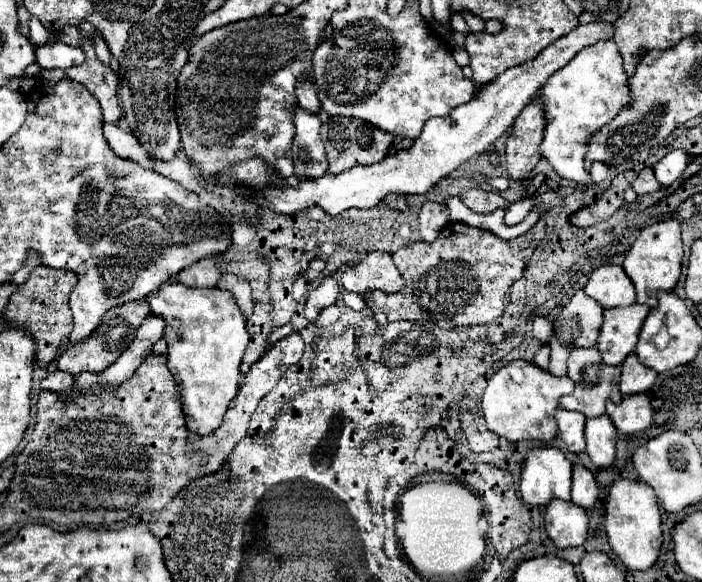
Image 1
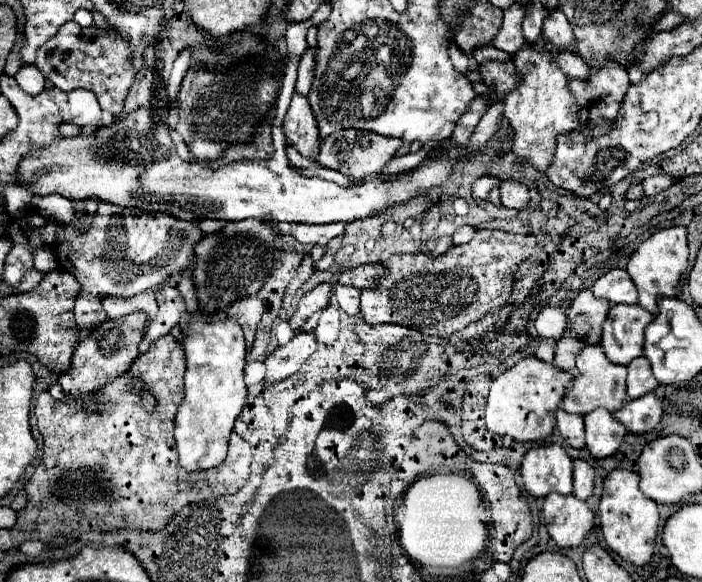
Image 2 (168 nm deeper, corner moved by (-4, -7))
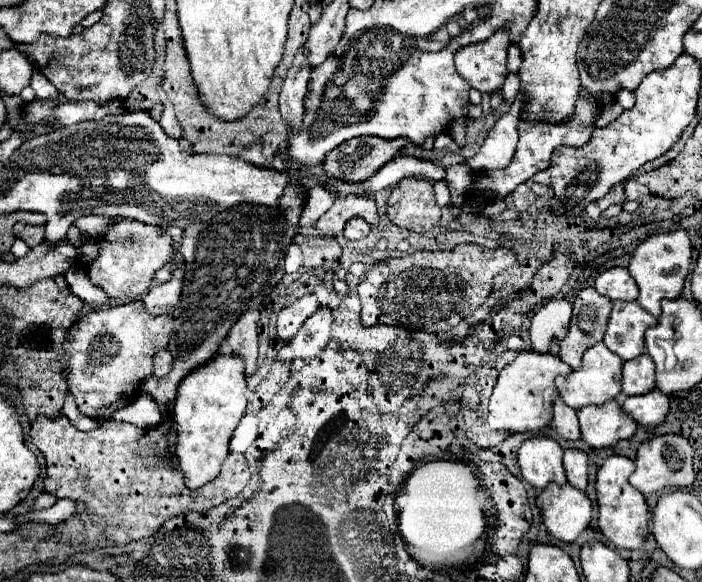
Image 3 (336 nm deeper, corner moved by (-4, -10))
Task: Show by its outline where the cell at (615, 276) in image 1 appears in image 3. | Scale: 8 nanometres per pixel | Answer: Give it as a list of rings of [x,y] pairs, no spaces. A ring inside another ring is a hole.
[[[616,266],[610,270],[604,270],[596,282],[594,288],[608,296],[610,300],[636,300],[638,298],[638,288],[636,282],[632,280],[632,276],[628,274],[626,268]]]

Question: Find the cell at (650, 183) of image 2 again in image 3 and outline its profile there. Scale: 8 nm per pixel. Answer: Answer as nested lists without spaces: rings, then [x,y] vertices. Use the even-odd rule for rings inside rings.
[[[624,180],[622,188],[624,188],[624,194],[626,194],[628,200],[640,200],[644,196],[650,196],[648,190],[642,184],[638,184],[636,180]]]

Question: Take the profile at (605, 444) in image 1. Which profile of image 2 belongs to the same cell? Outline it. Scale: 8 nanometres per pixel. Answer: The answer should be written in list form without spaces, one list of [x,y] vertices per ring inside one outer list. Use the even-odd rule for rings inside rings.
[[[594,409],[592,413],[584,415],[584,427],[586,449],[594,459],[606,459],[614,455],[626,435],[624,425],[620,425],[620,421],[616,421],[606,409]]]

